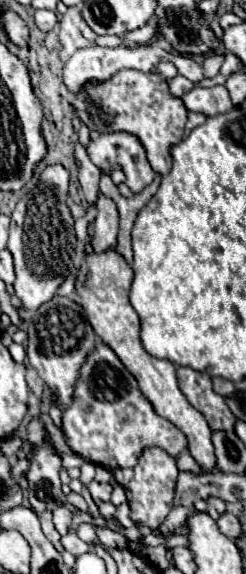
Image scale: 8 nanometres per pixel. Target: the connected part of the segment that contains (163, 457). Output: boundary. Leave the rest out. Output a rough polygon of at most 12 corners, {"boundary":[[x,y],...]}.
{"boundary":[[147,447],[127,485],[137,527],[155,531],[173,507],[175,459]]}

